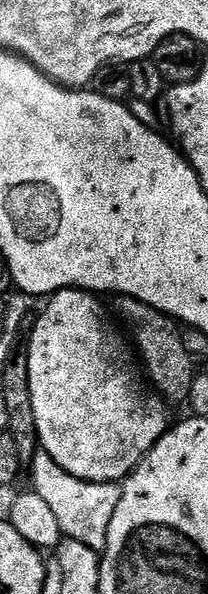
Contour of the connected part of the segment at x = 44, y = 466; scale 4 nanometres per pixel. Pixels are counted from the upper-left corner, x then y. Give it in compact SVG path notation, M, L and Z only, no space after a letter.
M40 451L30 463L32 469L31 488L46 503L50 503L52 510L58 515L65 538L86 543L86 547L103 551L108 545L108 532L110 531L110 519L114 519L114 511L118 507L121 486L117 482L90 483L70 475L49 453Z

